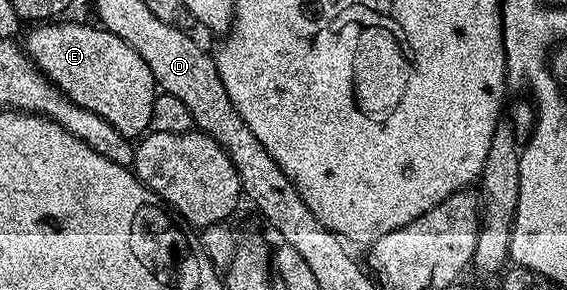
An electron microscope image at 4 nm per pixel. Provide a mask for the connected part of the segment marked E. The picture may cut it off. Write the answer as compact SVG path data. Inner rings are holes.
M40 21L25 39L22 46L28 57L36 62L36 68L48 78L74 105L82 105L82 109L90 109L98 117L110 121L118 133L129 137L140 137L152 126L152 110L158 94L154 77L150 73L150 65L122 41L122 37L114 37L114 33L105 31L99 25L91 27L88 23L60 23L64 21Z

